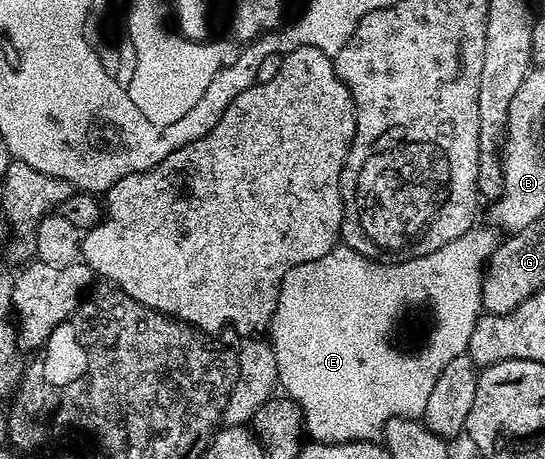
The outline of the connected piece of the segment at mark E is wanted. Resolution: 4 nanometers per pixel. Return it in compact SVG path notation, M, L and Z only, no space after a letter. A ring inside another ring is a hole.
M473 226L471 231L462 233L446 249L446 253L423 255L420 259L403 261L377 261L362 257L354 249L337 245L326 257L318 257L318 261L306 261L302 265L294 265L280 286L278 305L274 309L274 317L270 324L270 342L274 349L278 383L283 394L293 399L304 414L304 430L317 443L348 443L364 440L376 441L383 436L386 421L391 419L420 419L426 409L426 401L438 382L438 373L454 361L454 357L465 354L470 345L470 333L474 333L474 325L482 314L483 275L492 252L502 242L497 228Z

